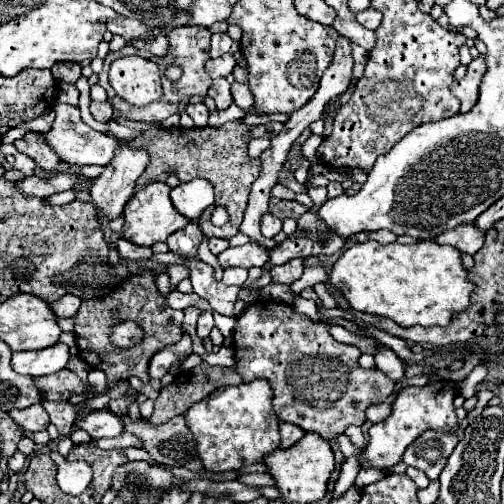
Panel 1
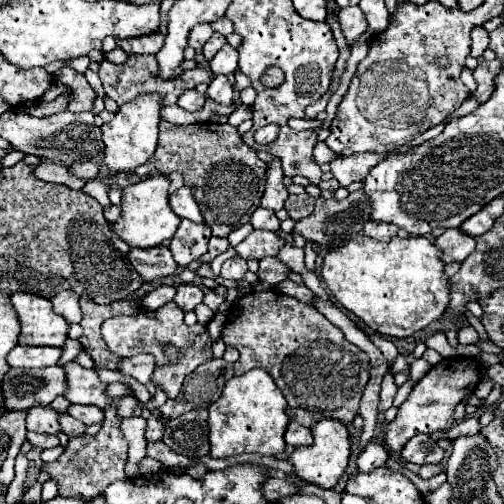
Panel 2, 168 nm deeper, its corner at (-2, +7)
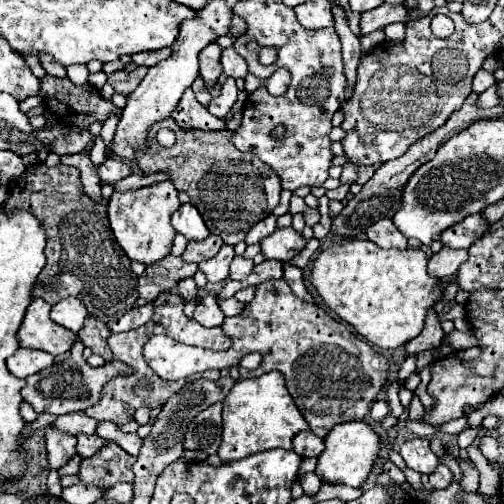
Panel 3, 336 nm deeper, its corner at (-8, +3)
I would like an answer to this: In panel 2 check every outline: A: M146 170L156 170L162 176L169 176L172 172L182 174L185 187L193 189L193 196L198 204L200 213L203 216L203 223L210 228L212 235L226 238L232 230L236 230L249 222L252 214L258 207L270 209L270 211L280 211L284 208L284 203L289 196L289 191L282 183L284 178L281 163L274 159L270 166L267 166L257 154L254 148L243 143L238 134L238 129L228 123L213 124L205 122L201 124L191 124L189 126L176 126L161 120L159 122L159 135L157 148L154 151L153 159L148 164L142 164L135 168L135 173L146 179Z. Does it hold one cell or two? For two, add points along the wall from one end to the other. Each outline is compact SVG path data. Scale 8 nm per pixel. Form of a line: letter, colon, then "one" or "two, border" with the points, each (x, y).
A: two, border (268, 166), (265, 171), (265, 186), (259, 203), (260, 206)

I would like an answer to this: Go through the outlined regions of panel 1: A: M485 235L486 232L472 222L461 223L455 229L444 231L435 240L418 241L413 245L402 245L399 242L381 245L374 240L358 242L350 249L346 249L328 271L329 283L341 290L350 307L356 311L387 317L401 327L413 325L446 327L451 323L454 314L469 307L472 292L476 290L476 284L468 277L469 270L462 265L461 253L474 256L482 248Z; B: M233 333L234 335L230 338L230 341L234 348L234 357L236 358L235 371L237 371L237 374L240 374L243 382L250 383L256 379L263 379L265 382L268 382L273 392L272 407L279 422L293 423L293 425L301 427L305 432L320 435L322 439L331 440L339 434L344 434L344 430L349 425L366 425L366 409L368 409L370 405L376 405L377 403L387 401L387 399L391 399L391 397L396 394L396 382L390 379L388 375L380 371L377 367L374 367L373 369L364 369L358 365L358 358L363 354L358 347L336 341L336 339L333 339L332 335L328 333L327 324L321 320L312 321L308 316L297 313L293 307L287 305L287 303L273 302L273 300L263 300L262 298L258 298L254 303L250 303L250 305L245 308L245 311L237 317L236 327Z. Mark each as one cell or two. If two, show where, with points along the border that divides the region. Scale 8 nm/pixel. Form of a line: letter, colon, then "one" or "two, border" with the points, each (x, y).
A: two, border (435, 239), (438, 243), (451, 244), (461, 252)
B: one

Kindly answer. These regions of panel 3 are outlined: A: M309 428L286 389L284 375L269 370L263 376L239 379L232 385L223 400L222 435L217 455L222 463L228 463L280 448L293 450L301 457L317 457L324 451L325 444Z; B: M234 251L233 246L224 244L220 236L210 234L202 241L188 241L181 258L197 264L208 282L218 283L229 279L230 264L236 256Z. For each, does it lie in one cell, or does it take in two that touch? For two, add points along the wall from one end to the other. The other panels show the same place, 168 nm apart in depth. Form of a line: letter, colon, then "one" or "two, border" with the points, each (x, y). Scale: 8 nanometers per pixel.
A: two, border (309, 429), (303, 429), (292, 439), (293, 449)
B: two, border (223, 243), (214, 255), (197, 264)

